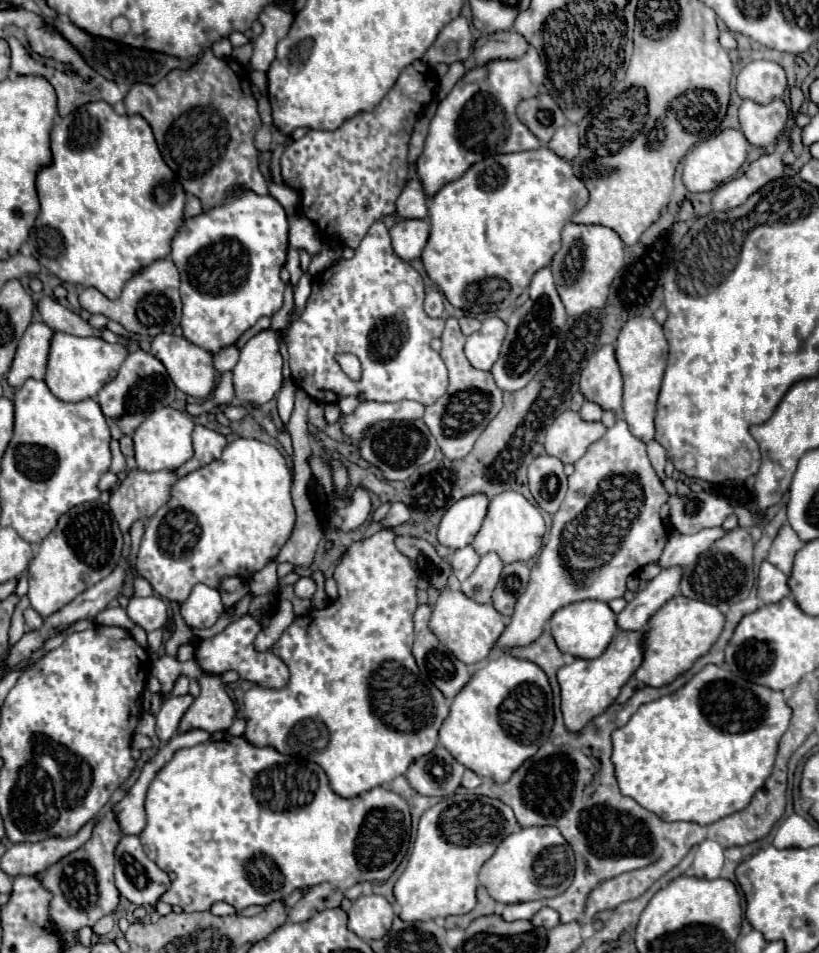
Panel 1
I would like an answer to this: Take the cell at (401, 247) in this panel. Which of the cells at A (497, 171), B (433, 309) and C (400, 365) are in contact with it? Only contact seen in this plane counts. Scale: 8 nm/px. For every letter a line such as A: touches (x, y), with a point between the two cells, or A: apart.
A: touches (427, 237)
B: apart
C: touches (394, 249)

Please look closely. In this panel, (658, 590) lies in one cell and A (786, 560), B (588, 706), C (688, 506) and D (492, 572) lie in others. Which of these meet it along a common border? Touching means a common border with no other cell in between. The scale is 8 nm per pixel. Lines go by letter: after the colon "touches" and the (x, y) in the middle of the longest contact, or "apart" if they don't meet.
A: apart
B: touches (631, 631)
C: apart
D: apart

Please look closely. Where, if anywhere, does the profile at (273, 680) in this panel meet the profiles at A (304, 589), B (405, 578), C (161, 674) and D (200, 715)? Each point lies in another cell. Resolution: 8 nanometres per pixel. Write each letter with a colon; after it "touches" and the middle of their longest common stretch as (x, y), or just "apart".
A: apart
B: touches (288, 671)
C: touches (198, 664)
D: touches (212, 673)

